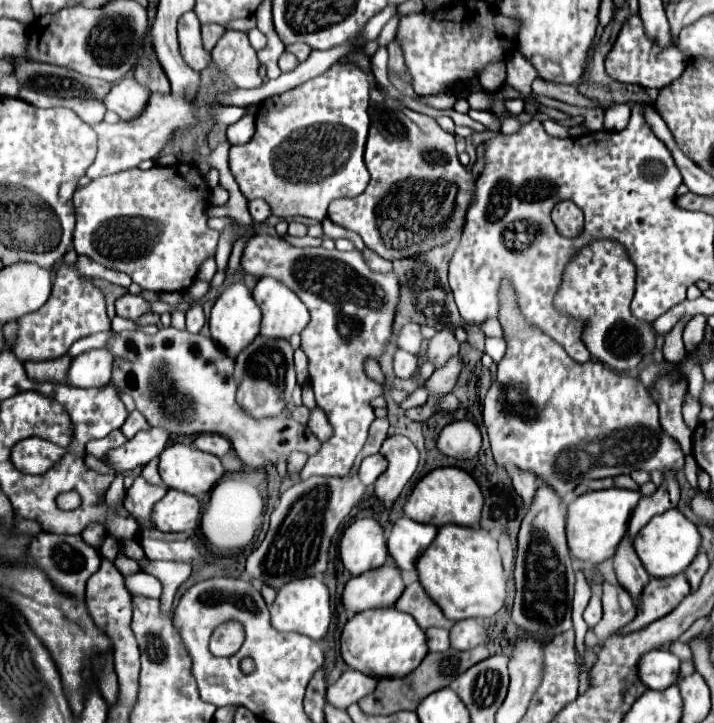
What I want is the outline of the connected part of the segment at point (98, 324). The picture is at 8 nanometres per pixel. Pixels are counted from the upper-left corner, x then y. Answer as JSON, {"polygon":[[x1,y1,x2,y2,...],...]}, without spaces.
{"polygon":[[78,256,78,262,74,266,60,264,54,276,54,288,50,300,40,310,22,316,18,320,18,342,14,354,20,360,56,360,68,352,72,342,96,332,110,332,110,318,106,314,104,296,96,288,90,288,88,282,82,280,82,276,104,278,124,288,132,284,132,280,124,272,108,270,102,264,90,260,88,256]]}

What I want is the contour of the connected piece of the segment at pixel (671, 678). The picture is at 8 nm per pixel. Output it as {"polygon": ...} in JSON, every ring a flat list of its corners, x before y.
{"polygon":[[660,648,656,652,648,652,640,660,640,680,652,688,652,690,664,690,678,680,680,672,680,658,672,654,666,648]]}

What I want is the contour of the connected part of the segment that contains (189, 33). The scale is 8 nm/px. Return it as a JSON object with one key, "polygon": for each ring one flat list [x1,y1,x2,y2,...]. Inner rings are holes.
{"polygon":[[194,12,180,16,178,42,180,42,180,54,190,68,194,68,196,72,202,72,206,66,210,66,212,60,210,60,210,54,202,48,200,22,198,22,198,16]]}

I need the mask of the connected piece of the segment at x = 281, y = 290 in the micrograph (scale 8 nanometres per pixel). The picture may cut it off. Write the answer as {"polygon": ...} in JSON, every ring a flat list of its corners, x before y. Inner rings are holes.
{"polygon":[[270,276,260,278,256,288,252,290,252,296,254,296,256,304,262,310,260,334,264,334,264,336,270,336,270,338,290,338,292,334,300,334,306,328,306,324,310,322,310,312,302,304,302,300,286,284,280,284,280,280,276,280,276,278,270,278]]}

